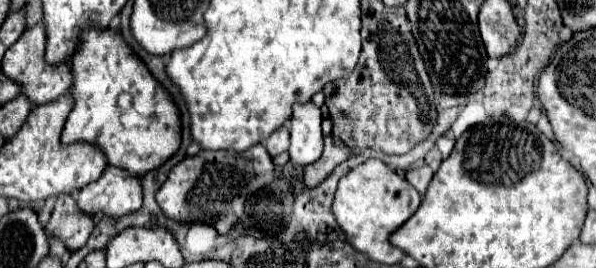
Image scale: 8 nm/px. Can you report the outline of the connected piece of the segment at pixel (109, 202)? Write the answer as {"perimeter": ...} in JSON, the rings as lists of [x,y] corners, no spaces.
{"perimeter":[[[106,167],[98,181],[78,191],[76,203],[96,221],[102,217],[124,217],[142,205],[140,179],[122,173],[122,169]]]}

